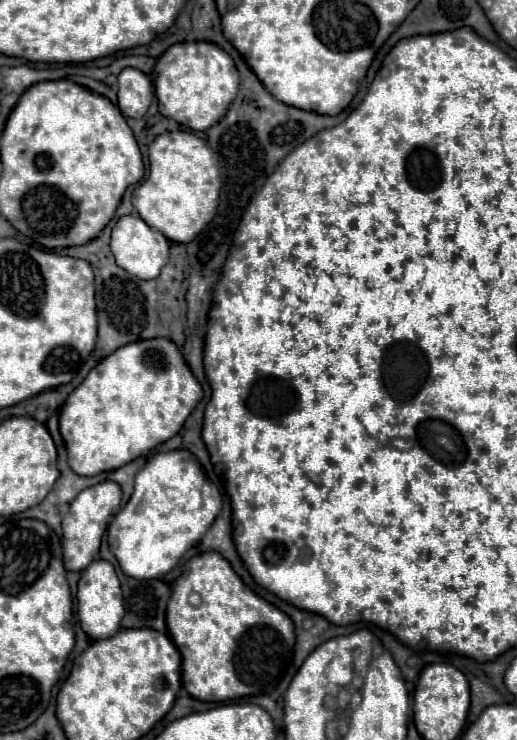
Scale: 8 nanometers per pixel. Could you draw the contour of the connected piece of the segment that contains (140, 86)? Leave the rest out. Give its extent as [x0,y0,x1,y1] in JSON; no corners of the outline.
[117,68,153,118]

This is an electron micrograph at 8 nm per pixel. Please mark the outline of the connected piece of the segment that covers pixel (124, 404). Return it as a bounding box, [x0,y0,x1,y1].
[59,338,203,476]

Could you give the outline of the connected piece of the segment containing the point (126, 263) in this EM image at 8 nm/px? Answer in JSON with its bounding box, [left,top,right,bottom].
[111,214,171,280]

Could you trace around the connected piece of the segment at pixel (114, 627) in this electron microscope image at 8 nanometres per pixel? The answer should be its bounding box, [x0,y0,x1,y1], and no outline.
[77,560,125,640]

